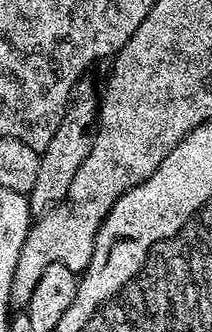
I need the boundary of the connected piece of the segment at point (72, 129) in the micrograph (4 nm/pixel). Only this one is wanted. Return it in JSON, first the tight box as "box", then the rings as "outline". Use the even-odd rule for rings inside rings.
{"box":[29,79,99,215],"outline":[[[87,79],[80,80],[72,96],[71,104],[68,105],[65,115],[61,119],[61,127],[57,127],[53,139],[49,139],[49,147],[45,147],[40,152],[37,183],[33,183],[33,191],[29,195],[32,214],[42,215],[51,209],[56,209],[65,199],[65,195],[69,195],[69,186],[73,184],[73,175],[77,175],[81,163],[85,163],[95,142],[93,130],[96,128],[99,116],[99,102],[97,89],[94,89]]]}

